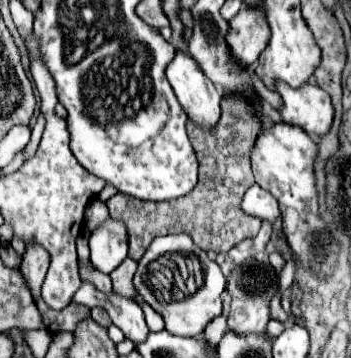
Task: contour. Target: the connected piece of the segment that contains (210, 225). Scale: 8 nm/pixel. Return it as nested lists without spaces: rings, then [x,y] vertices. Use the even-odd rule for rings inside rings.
[[[245,93],[223,95],[221,119],[211,129],[201,129],[191,119],[187,121],[187,133],[199,159],[199,183],[185,197],[173,201],[137,201],[129,195],[113,195],[105,205],[115,221],[123,221],[129,237],[129,257],[139,261],[151,241],[169,233],[187,233],[203,251],[227,253],[243,239],[255,237],[261,221],[241,209],[245,189],[255,183],[249,163],[249,149],[253,137],[261,129],[261,119],[255,113],[255,101]]]

